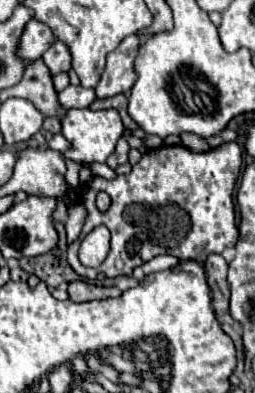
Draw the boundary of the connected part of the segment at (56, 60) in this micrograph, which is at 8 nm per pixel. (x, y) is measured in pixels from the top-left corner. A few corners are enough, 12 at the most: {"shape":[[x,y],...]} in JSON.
{"shape":[[54,42],[42,56],[52,76],[68,72],[70,52]]}

